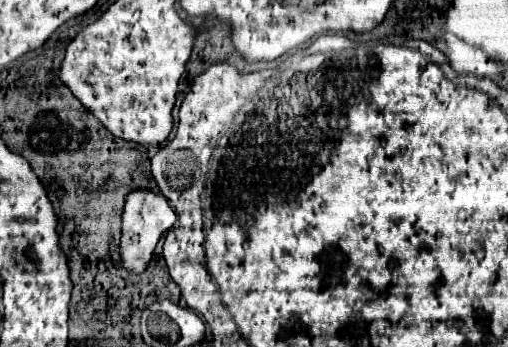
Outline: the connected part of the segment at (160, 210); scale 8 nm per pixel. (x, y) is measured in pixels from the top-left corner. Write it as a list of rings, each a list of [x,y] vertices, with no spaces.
[[[145,189],[131,191],[127,195],[125,209],[123,209],[123,225],[121,225],[121,241],[119,241],[123,269],[127,269],[127,271],[131,271],[135,275],[141,275],[149,267],[149,263],[153,259],[153,251],[157,247],[159,237],[167,229],[171,229],[175,221],[177,221],[177,215],[169,207],[169,203],[167,203],[167,199],[163,195],[155,195],[155,193],[145,191]]]

